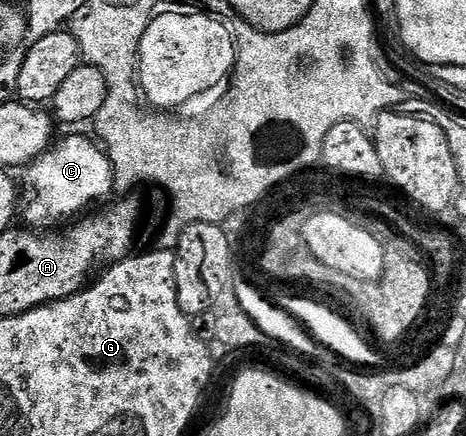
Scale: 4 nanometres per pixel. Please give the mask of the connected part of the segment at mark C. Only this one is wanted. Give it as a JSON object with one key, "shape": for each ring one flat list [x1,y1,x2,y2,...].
{"shape":[[63,139,60,143,58,140,44,155,38,155,27,164,23,187,21,183,21,217,23,213,28,228,58,228,82,216,90,208,87,207,90,203,112,194,110,163,104,152,88,139]]}

